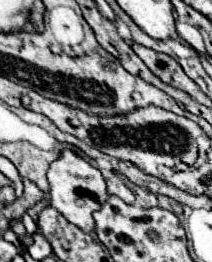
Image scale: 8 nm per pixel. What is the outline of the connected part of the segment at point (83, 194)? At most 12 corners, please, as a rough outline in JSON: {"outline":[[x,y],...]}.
{"outline":[[65,148],[51,162],[49,204],[83,232],[109,198],[103,174]]}

